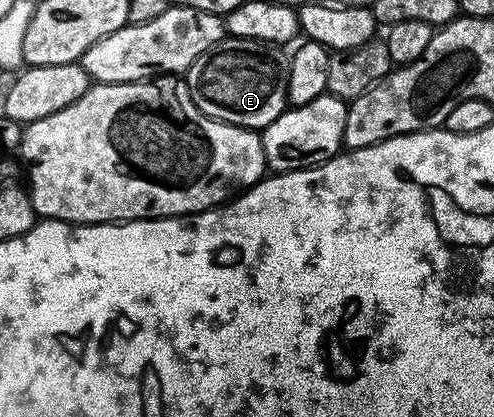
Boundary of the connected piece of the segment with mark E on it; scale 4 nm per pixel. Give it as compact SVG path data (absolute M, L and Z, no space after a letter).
M230 36L216 46L204 50L190 71L185 73L186 85L190 87L192 102L204 114L241 128L261 130L268 127L288 107L288 74L290 62L277 44L265 44L259 40L245 40Z

